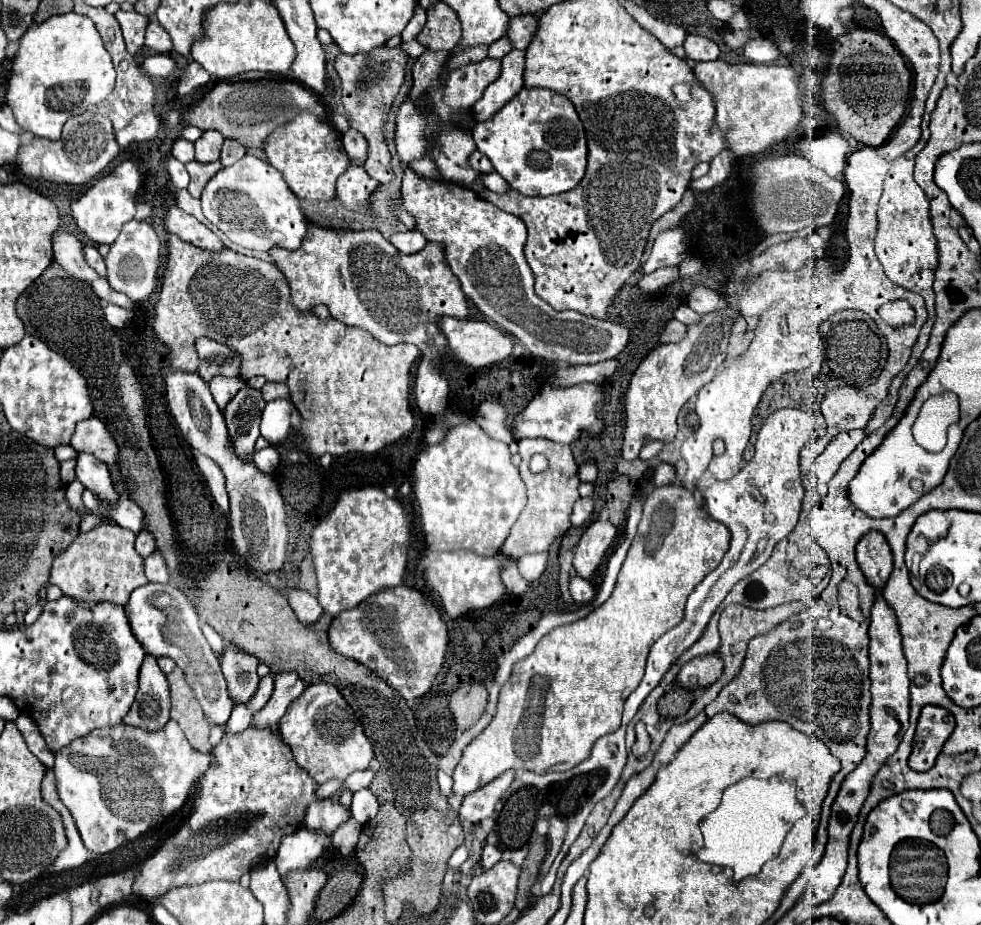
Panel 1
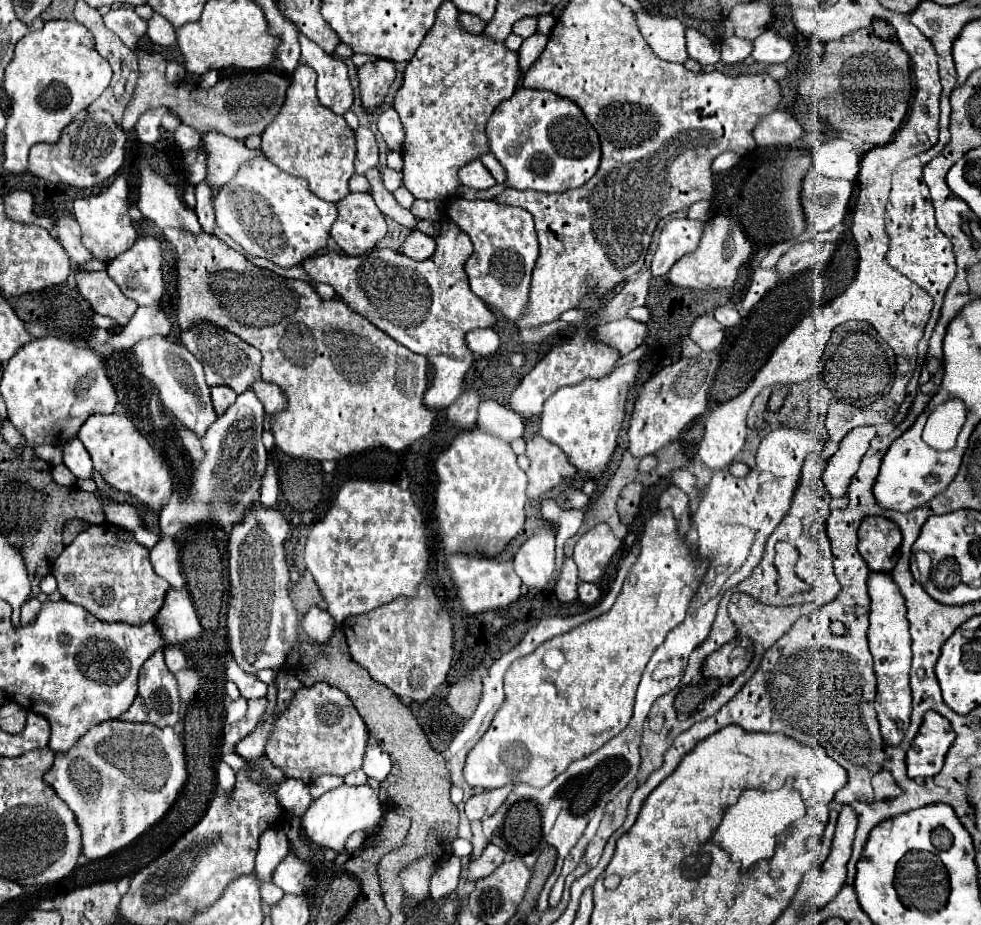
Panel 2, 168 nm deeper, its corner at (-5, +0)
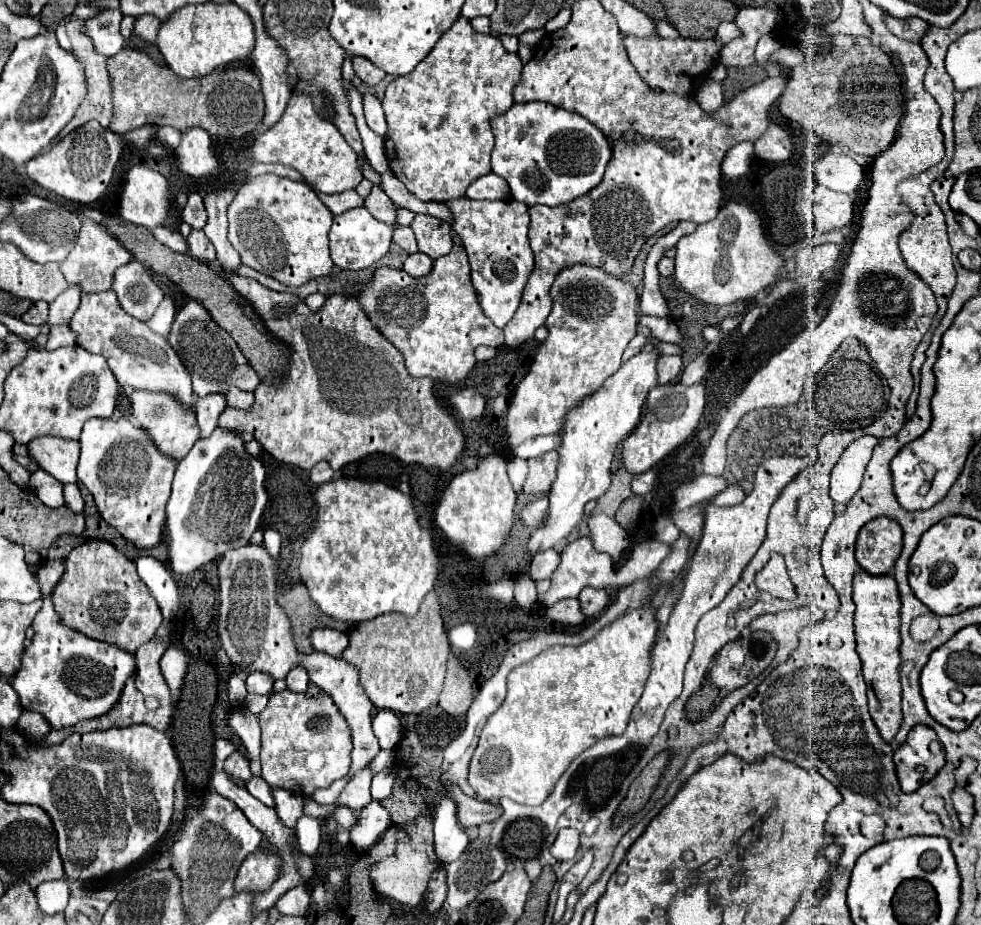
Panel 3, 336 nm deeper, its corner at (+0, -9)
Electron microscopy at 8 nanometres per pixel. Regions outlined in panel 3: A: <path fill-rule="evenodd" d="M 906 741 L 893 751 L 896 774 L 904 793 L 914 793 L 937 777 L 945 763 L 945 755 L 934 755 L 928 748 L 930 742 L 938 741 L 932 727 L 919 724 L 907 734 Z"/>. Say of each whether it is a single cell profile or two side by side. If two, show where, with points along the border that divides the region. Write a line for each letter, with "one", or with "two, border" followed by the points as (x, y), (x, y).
A: one

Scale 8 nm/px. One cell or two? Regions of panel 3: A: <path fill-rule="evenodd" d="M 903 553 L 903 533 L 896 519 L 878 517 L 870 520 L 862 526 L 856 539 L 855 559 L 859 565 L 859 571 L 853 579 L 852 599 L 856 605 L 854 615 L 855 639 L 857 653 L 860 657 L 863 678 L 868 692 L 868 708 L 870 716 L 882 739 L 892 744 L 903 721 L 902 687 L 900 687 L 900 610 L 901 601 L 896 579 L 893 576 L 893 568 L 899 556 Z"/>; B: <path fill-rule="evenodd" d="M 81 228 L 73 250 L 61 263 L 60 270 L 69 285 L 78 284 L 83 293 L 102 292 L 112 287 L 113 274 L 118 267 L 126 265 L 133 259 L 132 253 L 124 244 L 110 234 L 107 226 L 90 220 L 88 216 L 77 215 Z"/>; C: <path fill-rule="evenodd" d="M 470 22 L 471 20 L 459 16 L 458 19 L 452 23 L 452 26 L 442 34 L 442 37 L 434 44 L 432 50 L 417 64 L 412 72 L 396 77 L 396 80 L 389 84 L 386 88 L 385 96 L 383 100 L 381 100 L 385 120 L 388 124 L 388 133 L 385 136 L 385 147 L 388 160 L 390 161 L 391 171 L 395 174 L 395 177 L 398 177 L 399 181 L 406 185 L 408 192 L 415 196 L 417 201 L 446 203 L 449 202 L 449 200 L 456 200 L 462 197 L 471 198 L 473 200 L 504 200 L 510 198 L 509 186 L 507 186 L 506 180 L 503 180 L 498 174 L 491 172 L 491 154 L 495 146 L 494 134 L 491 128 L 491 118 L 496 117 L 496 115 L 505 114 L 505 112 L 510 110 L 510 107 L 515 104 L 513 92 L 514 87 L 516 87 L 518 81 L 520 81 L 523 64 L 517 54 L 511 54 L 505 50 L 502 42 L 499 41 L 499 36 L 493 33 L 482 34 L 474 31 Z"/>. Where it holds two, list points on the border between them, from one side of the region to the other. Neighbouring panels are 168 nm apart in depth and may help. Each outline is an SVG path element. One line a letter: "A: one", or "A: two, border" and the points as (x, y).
A: two, border (859, 569), (874, 575), (892, 573)
B: one
C: two, border (490, 172), (476, 177), (466, 187), (465, 196)

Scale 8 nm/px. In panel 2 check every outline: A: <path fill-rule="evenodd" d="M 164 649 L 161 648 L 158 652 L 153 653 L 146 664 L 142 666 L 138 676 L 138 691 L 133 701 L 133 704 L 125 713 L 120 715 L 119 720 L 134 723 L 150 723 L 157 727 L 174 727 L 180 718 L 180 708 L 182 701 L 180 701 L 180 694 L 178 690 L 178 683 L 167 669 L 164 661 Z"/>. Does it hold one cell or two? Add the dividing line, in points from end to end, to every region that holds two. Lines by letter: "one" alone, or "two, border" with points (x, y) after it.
A: one

